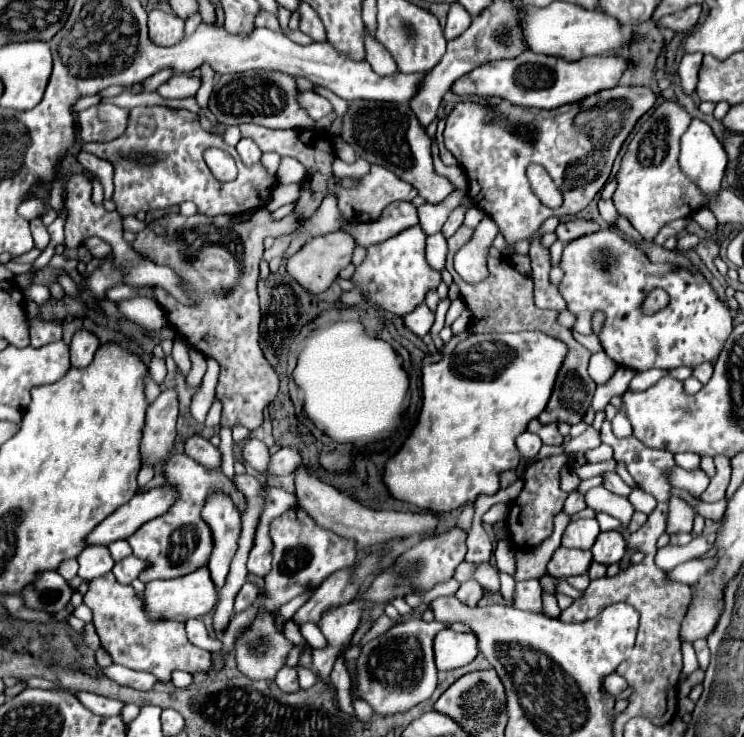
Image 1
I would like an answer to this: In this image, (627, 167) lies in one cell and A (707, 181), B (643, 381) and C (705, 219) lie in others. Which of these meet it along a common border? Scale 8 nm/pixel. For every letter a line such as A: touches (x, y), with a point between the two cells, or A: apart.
A: touches (681, 167)
B: apart
C: touches (699, 211)

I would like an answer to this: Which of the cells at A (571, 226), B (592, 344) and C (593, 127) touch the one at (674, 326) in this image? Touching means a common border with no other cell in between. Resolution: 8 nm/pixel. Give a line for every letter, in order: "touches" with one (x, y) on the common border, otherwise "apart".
A: touches (581, 236)
B: touches (582, 334)
C: touches (561, 296)

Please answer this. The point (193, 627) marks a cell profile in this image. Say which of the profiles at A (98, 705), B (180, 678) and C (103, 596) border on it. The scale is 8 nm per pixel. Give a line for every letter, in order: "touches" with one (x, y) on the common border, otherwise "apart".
A: apart
B: apart
C: touches (191, 642)

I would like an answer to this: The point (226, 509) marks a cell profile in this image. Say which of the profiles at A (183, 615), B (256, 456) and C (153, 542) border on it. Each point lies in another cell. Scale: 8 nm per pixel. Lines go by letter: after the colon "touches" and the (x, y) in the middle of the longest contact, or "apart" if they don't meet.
A: touches (211, 578)
B: apart
C: touches (206, 522)

